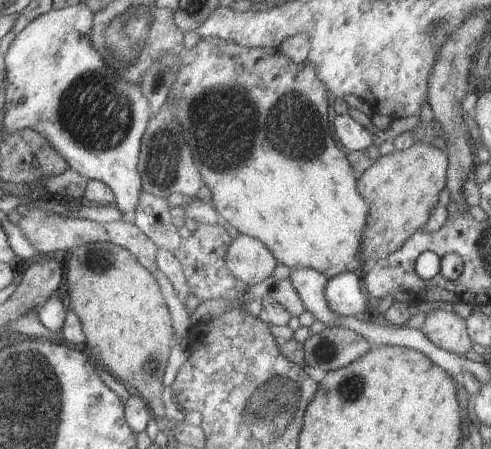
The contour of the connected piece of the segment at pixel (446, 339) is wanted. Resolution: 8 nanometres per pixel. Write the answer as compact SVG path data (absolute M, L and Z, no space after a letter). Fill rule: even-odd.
M431 310L421 327L421 333L439 349L457 355L465 356L474 344L467 331L466 318L454 311Z

